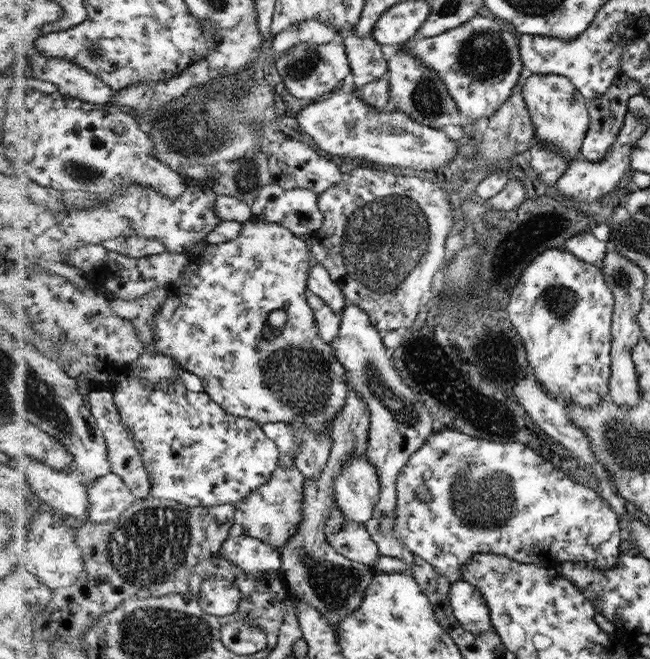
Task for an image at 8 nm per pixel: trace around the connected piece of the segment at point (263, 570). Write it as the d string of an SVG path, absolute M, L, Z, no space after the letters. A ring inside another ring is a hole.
M246 534L239 537L231 536L220 553L224 558L229 558L254 576L258 574L268 576L268 574L280 571L280 552L263 540Z

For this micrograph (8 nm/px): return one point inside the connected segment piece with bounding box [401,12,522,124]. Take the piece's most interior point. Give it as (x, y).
(479, 62)

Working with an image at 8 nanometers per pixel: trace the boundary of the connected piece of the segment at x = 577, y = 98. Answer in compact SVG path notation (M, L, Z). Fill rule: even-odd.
M530 74L524 81L522 92L538 143L555 146L565 156L568 164L579 158L589 123L587 99L568 78L555 74Z

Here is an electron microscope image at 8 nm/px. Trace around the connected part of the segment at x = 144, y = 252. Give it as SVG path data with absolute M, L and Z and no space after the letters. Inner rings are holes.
M124 235L104 241L103 245L111 251L125 254L132 258L146 258L169 251L165 242L147 236L127 237Z

